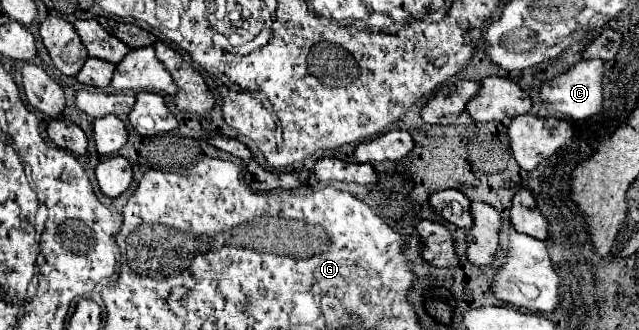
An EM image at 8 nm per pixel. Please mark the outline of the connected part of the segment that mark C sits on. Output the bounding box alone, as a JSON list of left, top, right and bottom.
[541,59,605,117]

